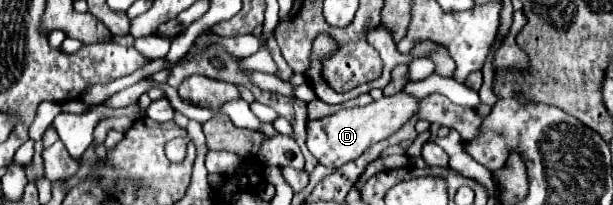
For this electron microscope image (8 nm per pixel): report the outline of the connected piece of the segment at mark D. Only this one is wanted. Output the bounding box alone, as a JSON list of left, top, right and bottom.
[306,92,420,168]

